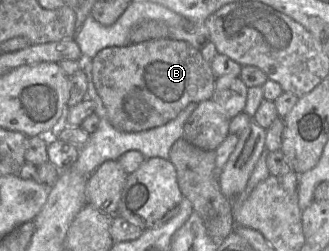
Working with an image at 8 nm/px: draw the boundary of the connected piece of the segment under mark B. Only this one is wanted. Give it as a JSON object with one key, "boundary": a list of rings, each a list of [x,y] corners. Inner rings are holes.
{"boundary":[[[154,39],[101,50],[91,60],[94,87],[111,125],[122,132],[141,132],[167,124],[189,104],[210,100],[216,77],[200,51],[175,39]]]}

